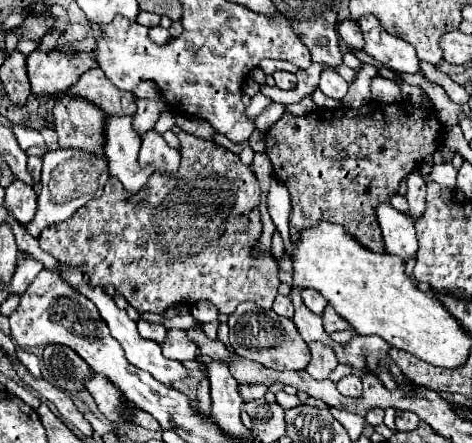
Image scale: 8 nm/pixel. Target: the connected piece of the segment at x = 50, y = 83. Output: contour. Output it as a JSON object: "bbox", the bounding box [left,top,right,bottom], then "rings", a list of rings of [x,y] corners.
{"bbox":[26,51,96,95],"rings":[[[32,51],[26,57],[28,79],[34,95],[60,95],[92,67],[96,67],[96,61],[86,53],[68,55],[62,51]]]}

